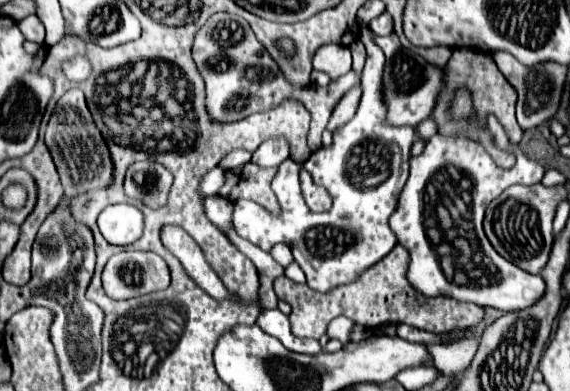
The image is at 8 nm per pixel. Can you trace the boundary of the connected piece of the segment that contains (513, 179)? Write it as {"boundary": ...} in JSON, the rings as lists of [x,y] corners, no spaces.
{"boundary":[[[436,133],[422,155],[410,159],[410,177],[390,217],[390,227],[410,253],[408,279],[422,295],[446,295],[500,311],[522,311],[546,293],[544,279],[500,257],[482,229],[484,211],[492,199],[510,185],[536,185],[544,177],[544,167],[532,161],[518,143],[512,151],[516,165],[502,169],[478,141]]]}

